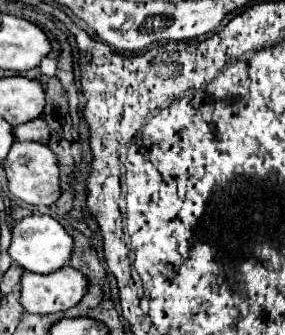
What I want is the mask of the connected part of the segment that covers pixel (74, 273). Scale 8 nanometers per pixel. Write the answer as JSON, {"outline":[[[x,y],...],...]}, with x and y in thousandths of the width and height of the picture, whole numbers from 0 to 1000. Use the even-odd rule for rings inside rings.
{"outline":[[[253,794],[204,800],[175,818],[77,812],[70,907],[112,937],[225,931],[281,901],[302,878],[309,836]]]}

